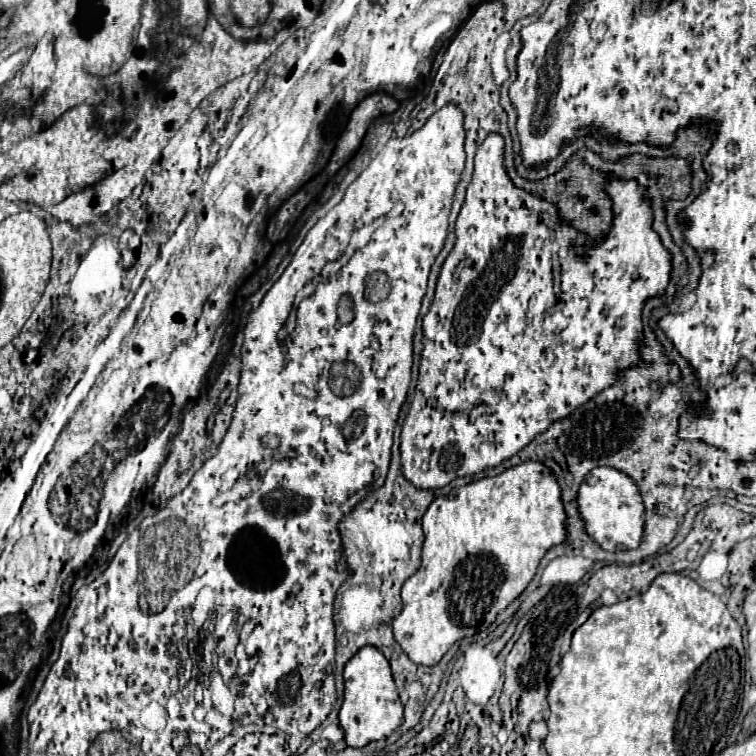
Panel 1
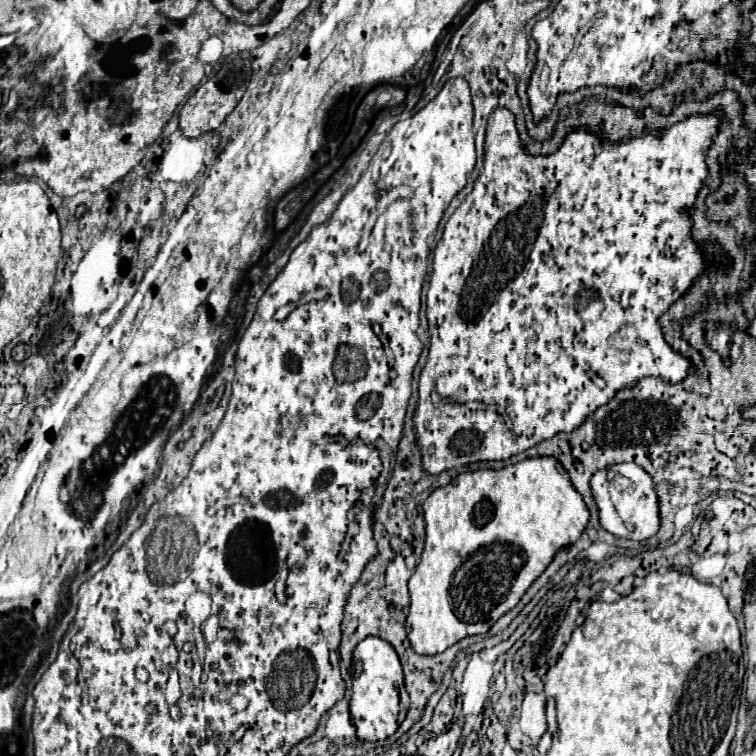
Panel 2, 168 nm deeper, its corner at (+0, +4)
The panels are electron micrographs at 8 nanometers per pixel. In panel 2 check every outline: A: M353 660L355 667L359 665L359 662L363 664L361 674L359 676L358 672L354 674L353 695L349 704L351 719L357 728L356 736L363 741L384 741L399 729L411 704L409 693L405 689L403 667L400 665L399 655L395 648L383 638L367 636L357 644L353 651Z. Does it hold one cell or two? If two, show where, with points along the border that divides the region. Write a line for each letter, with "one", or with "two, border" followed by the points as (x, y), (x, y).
A: one

